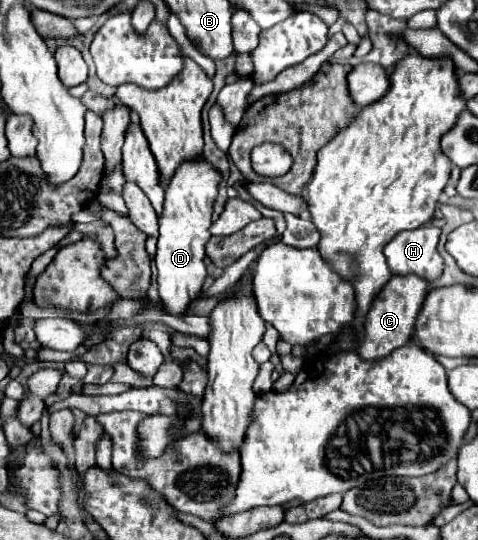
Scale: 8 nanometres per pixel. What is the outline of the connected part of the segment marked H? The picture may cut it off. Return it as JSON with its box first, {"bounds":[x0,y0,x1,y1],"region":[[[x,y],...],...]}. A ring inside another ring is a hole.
{"bounds":[384,225,444,283],"region":[[[432,225],[398,233],[384,247],[384,255],[390,271],[396,275],[414,273],[430,283],[438,279],[444,269],[444,261],[436,251],[438,235],[440,229]]]}

